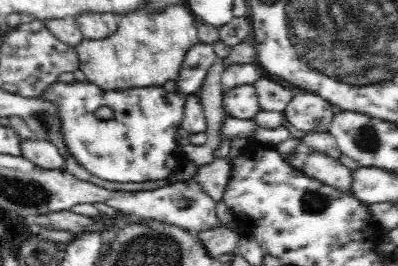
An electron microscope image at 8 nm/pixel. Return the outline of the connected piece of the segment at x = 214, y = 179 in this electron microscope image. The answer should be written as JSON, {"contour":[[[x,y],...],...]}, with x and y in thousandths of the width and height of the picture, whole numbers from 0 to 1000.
{"contour":[[[548,598],[497,632],[485,680],[497,684],[508,714],[543,759],[558,756],[575,692],[578,605]]]}

